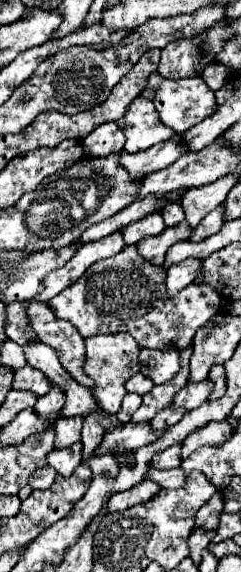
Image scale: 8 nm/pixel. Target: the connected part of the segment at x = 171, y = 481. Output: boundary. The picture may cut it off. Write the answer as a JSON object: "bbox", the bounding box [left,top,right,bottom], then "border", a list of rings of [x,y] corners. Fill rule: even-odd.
{"bbox":[145,466,187,488],"border":[[[153,466],[147,470],[147,474],[145,474],[149,480],[153,480],[153,482],[157,482],[161,488],[181,488],[181,486],[185,486],[185,480],[187,480],[187,476],[185,476],[185,472],[181,472],[179,468],[173,468],[173,470],[155,470]]]}

